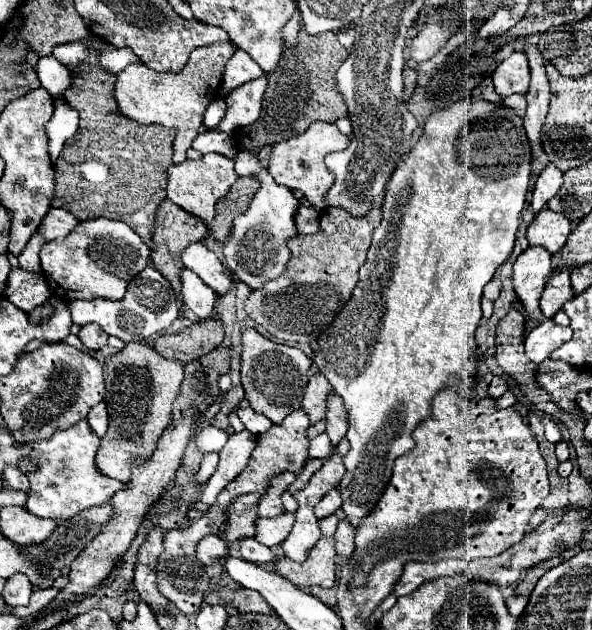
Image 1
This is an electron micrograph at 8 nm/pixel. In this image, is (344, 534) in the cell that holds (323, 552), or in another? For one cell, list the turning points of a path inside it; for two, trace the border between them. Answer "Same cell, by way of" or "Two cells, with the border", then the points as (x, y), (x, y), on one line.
Two cells, with the border (339, 559), (337, 556), (337, 551), (335, 550), (335, 532), (340, 517)

